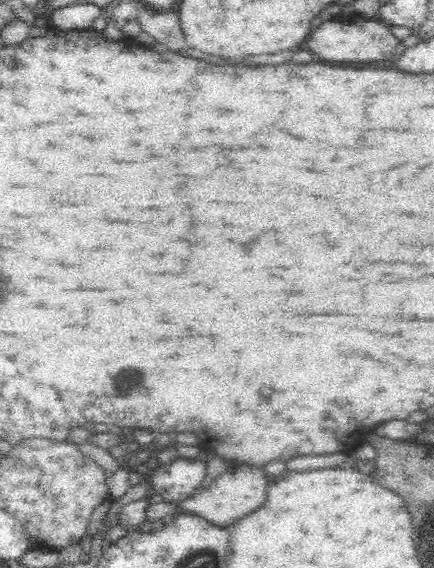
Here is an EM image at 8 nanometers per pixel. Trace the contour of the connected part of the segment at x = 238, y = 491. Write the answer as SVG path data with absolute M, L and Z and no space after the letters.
M242 464L233 468L232 471L226 471L219 477L216 477L209 486L198 490L196 494L181 501L180 511L199 514L212 524L226 527L234 524L243 516L258 510L267 499L267 492L272 477L260 466L248 466Z

